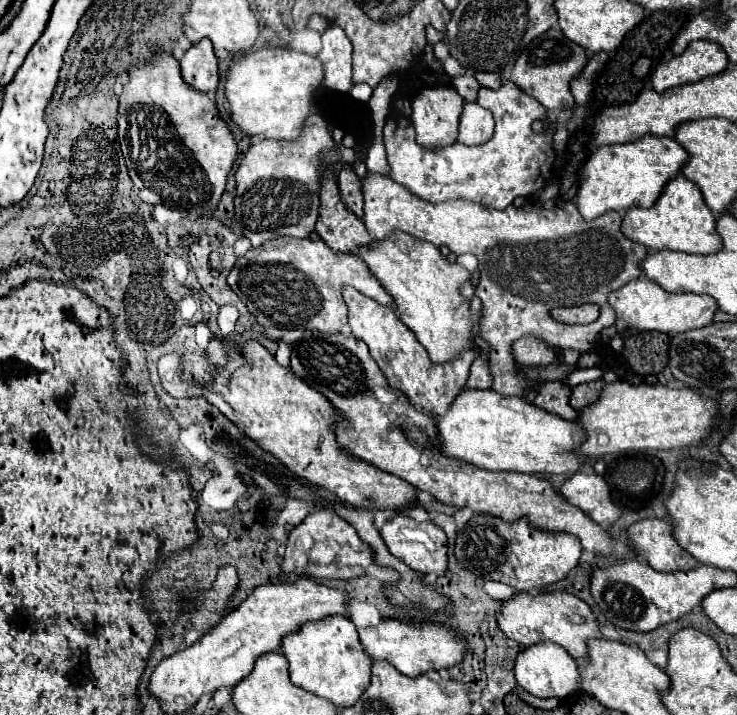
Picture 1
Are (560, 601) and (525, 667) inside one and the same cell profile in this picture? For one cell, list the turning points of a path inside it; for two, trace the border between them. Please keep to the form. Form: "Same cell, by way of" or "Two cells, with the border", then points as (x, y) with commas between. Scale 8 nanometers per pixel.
Two cells, with the border (527, 648), (531, 647), (532, 645), (537, 645), (543, 642), (552, 642), (558, 644), (561, 648), (564, 648), (575, 660), (579, 662)

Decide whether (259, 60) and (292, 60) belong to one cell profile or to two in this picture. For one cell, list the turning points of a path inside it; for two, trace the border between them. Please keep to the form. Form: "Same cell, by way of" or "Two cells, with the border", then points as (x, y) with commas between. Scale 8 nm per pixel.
Same cell, by way of (275, 66)

